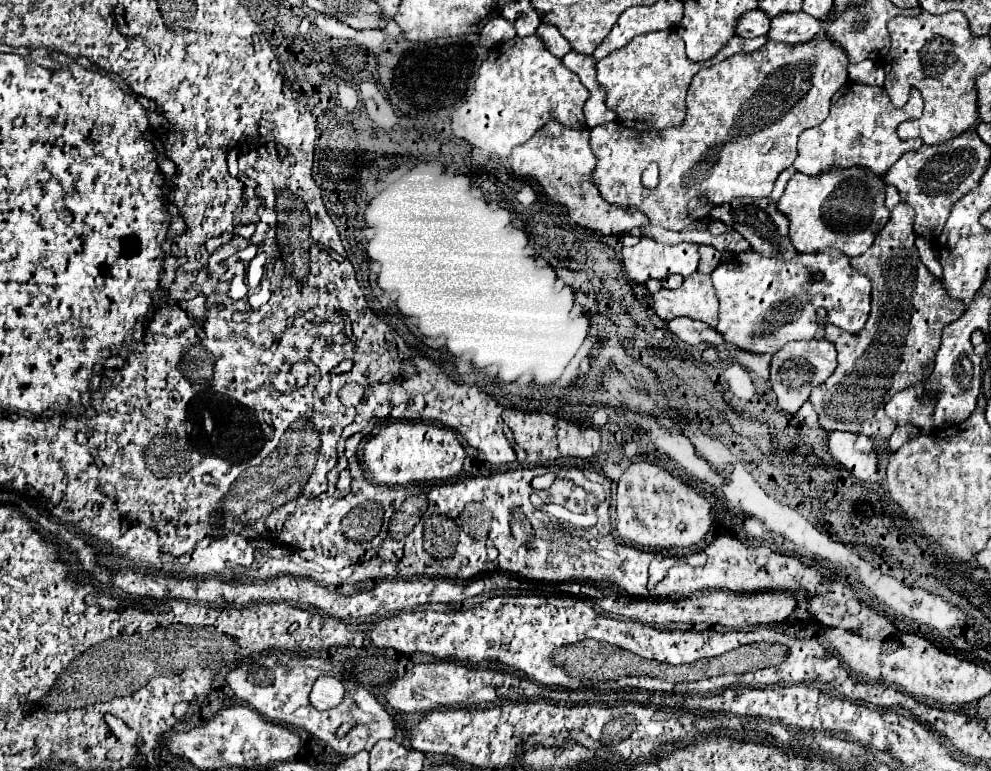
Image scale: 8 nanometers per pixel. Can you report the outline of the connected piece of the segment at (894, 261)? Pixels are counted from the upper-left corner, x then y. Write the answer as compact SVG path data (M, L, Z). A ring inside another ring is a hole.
M899 202L891 212L889 224L885 224L879 230L879 236L875 236L875 244L865 254L851 258L851 266L873 282L873 292L871 292L873 300L871 300L869 320L865 324L865 330L859 336L853 336L829 322L825 324L825 338L833 342L837 348L837 368L827 378L827 382L813 388L809 402L819 414L819 426L827 432L839 430L839 432L865 434L871 438L889 438L891 432L895 430L895 420L885 416L883 406L897 392L905 390L901 388L901 378L905 378L905 374L917 374L923 370L929 376L933 372L935 352L939 350L939 344L941 344L941 330L965 312L965 304L955 298L947 298L947 290L943 288L941 280L931 276L931 272L921 264L919 254L915 252L913 220L915 220L915 212L911 212L907 204Z

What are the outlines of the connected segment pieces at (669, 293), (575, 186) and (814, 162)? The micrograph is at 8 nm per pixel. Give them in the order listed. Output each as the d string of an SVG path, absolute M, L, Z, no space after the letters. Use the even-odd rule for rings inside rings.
M699 272L687 276L683 286L677 290L661 288L659 292L653 294L653 310L665 322L685 316L691 320L701 320L709 324L709 328L715 328L717 306L719 300L715 296L711 276Z
M551 120L549 124L539 128L531 140L517 146L509 154L509 164L515 176L533 178L537 184L541 184L543 192L551 200L563 204L567 208L569 218L585 230L593 230L595 234L601 236L623 236L631 234L633 230L649 226L647 216L637 208L609 204L607 200L601 198L593 182L595 156L589 146L589 128L575 130Z
M847 82L841 86L841 90L835 92L831 98L831 112L823 124L817 128L805 130L799 136L797 144L797 160L793 168L797 172L803 172L807 176L819 176L831 168L851 168L851 166L861 166L871 170L877 176L885 176L887 170L905 154L911 150L919 150L923 146L921 140L901 140L897 136L897 126L909 119L917 119L923 112L923 99L920 92L913 88L907 104L897 109L885 88L879 86L865 86L865 84L855 84ZM903 110L912 112L914 117L903 118Z

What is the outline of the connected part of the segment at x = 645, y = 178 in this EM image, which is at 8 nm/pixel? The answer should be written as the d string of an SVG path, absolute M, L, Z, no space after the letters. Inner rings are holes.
M656 163L650 164L642 174L642 184L653 189L659 183L659 169Z

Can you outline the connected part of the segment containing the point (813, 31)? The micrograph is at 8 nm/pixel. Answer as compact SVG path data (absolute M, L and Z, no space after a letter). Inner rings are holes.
M793 12L793 14L779 14L775 20L771 20L771 28L767 32L767 38L775 42L785 44L803 44L811 42L821 32L821 24L817 18L807 16L805 12Z

